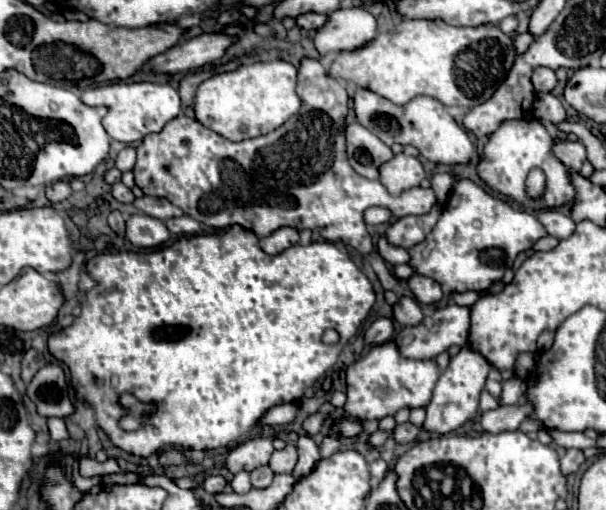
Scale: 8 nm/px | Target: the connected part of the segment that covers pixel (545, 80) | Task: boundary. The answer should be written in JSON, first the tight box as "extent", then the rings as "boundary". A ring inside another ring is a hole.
{"extent":[532,68,556,92],"boundary":[[[536,68],[534,76],[532,76],[532,84],[536,88],[536,92],[552,92],[552,88],[556,86],[556,74],[550,68]]]}

